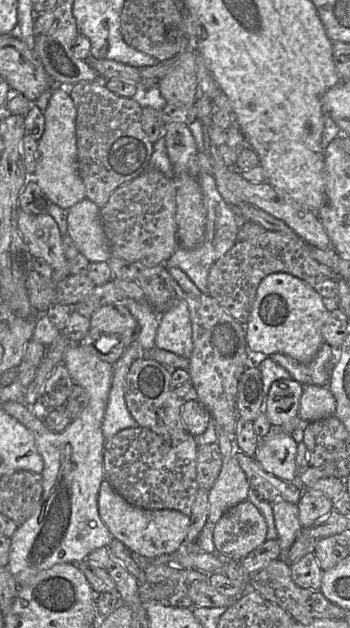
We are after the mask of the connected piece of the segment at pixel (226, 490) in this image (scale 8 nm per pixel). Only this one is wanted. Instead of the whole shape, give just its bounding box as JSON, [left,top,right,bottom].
[208,423,251,524]

